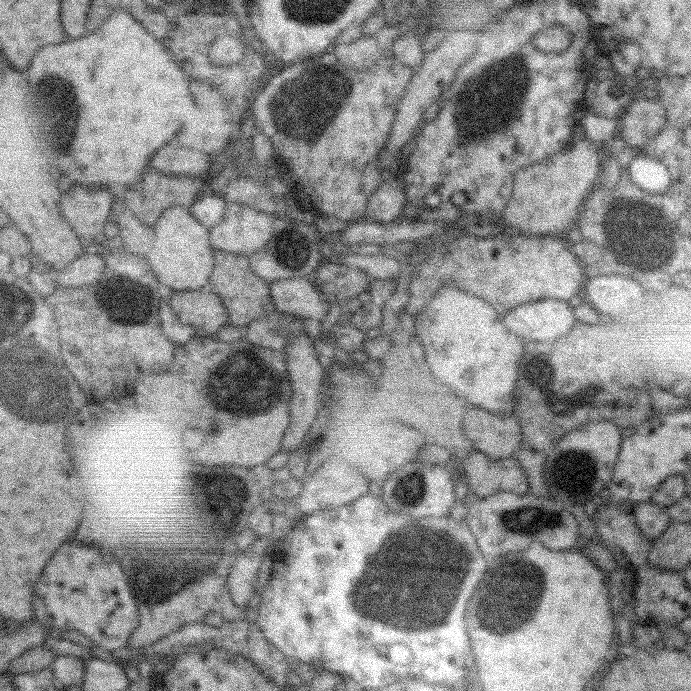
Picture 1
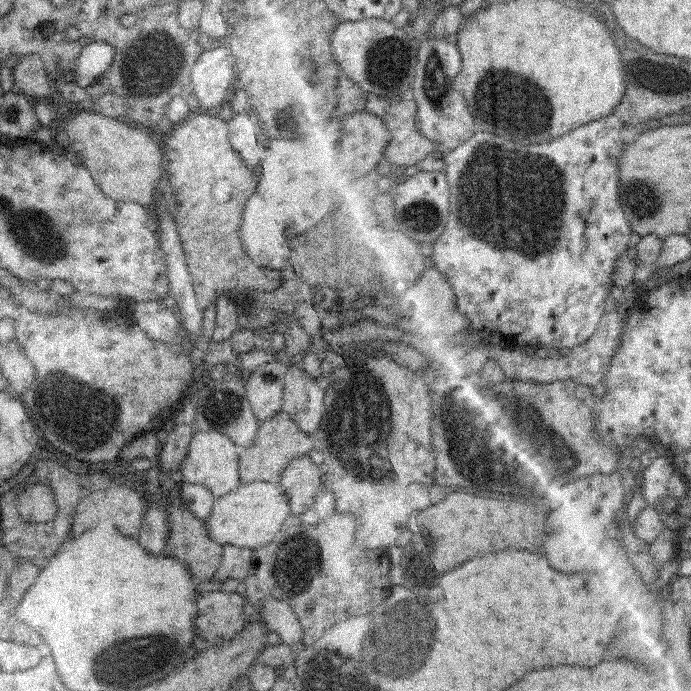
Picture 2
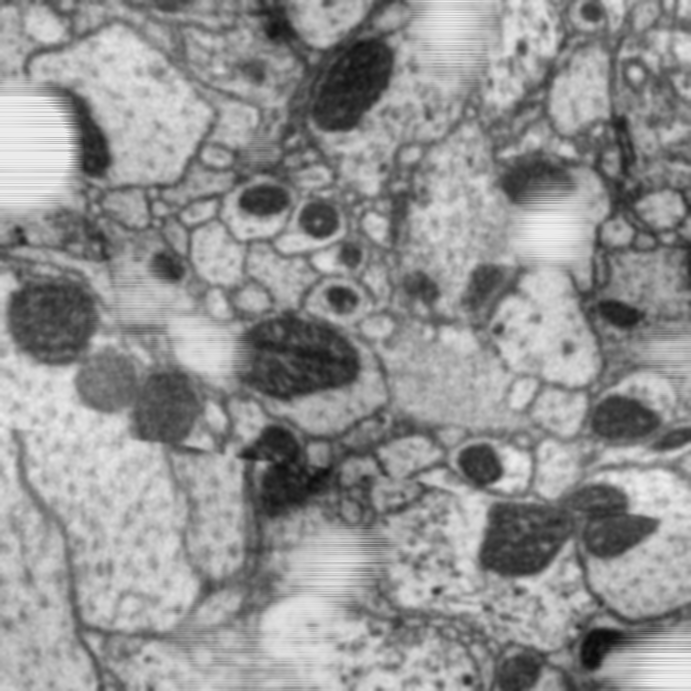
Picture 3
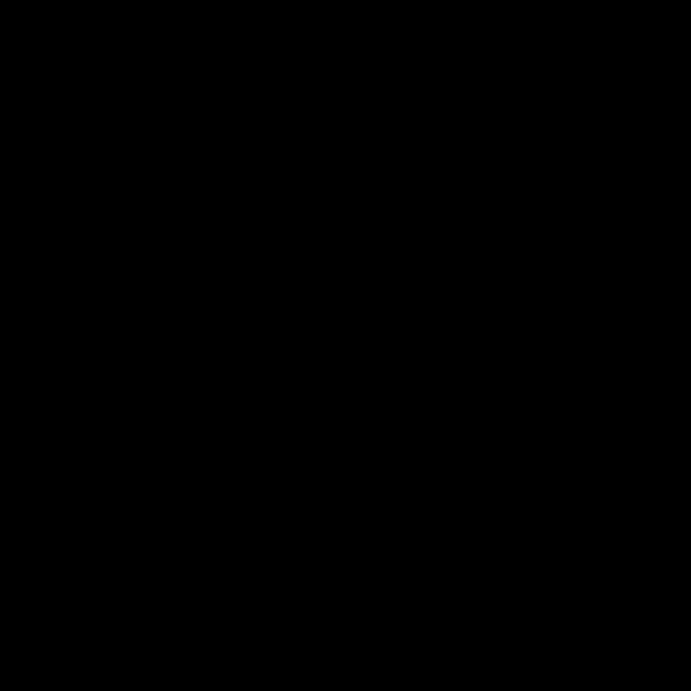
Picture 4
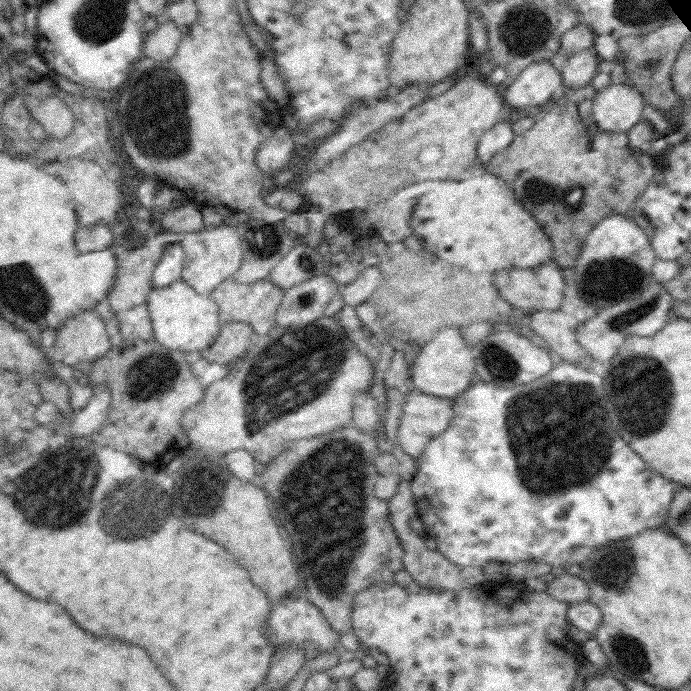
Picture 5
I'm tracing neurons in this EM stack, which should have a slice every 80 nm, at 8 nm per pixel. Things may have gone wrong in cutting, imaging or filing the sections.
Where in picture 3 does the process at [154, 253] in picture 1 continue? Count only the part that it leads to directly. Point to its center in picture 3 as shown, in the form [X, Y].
[217, 259]

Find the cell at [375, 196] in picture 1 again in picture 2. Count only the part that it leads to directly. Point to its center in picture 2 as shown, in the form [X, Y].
[161, 324]

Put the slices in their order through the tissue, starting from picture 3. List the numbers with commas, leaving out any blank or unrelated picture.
3, 5, 2, 1

